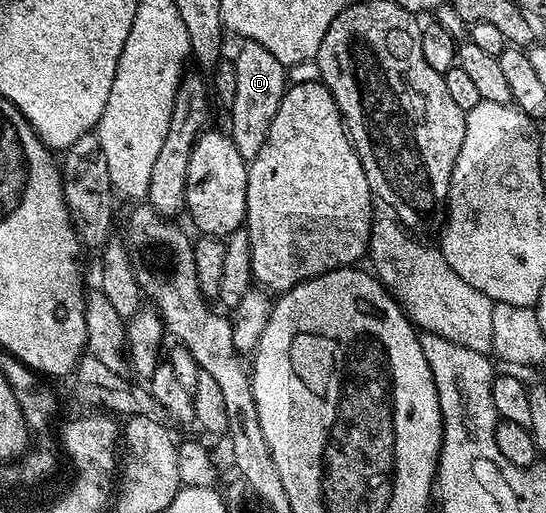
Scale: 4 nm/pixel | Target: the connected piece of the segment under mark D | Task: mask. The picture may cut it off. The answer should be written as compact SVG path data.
M247 40L241 45L243 46L233 58L236 71L236 94L234 103L228 108L228 114L230 114L228 132L241 157L249 163L263 147L268 127L271 126L271 121L279 110L288 87L288 77L285 66L282 66L266 47Z

